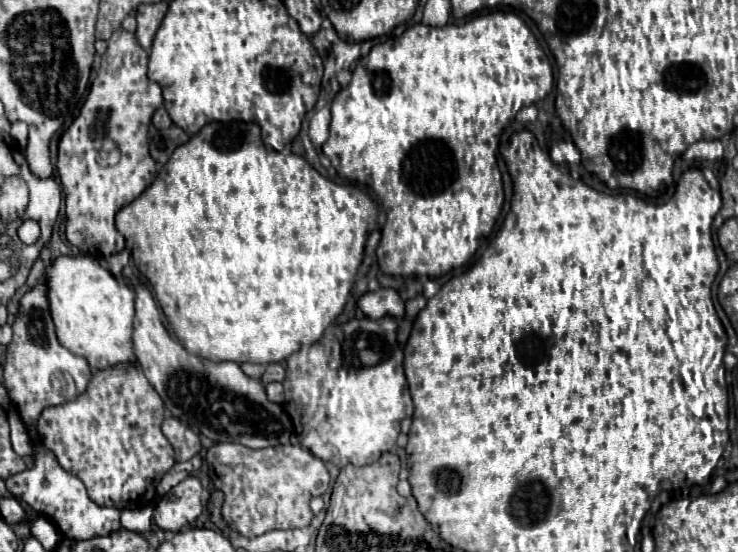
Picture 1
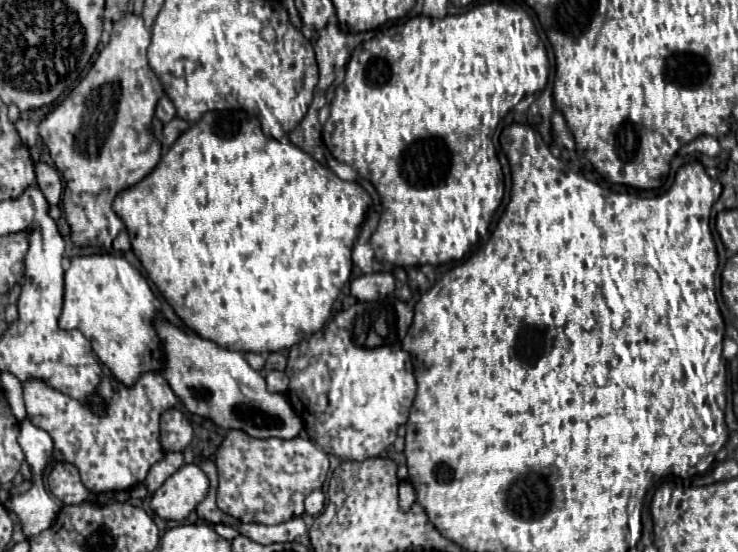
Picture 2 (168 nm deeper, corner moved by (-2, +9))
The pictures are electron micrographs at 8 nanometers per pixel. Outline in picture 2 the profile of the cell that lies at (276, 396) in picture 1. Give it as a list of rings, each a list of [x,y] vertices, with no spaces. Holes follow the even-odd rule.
[[[269,371],[265,379],[267,379],[267,389],[271,393],[285,393],[289,389],[289,379],[283,371]]]

